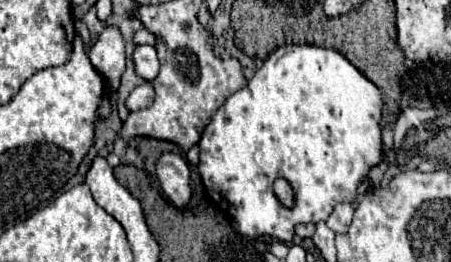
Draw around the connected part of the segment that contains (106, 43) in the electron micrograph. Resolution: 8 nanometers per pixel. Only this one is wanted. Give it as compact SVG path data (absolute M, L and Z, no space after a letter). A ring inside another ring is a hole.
M105 26L105 28L103 28L103 32L99 34L97 42L89 48L89 58L91 58L93 66L97 66L97 70L101 70L101 74L103 74L103 76L105 76L105 80L107 80L107 90L109 90L109 96L107 96L107 100L103 102L103 106L99 108L99 118L105 118L105 116L109 114L109 98L111 98L111 94L115 92L115 88L119 86L121 74L123 74L123 70L125 70L125 40L123 40L123 36L121 36L121 30L119 30L117 26Z

